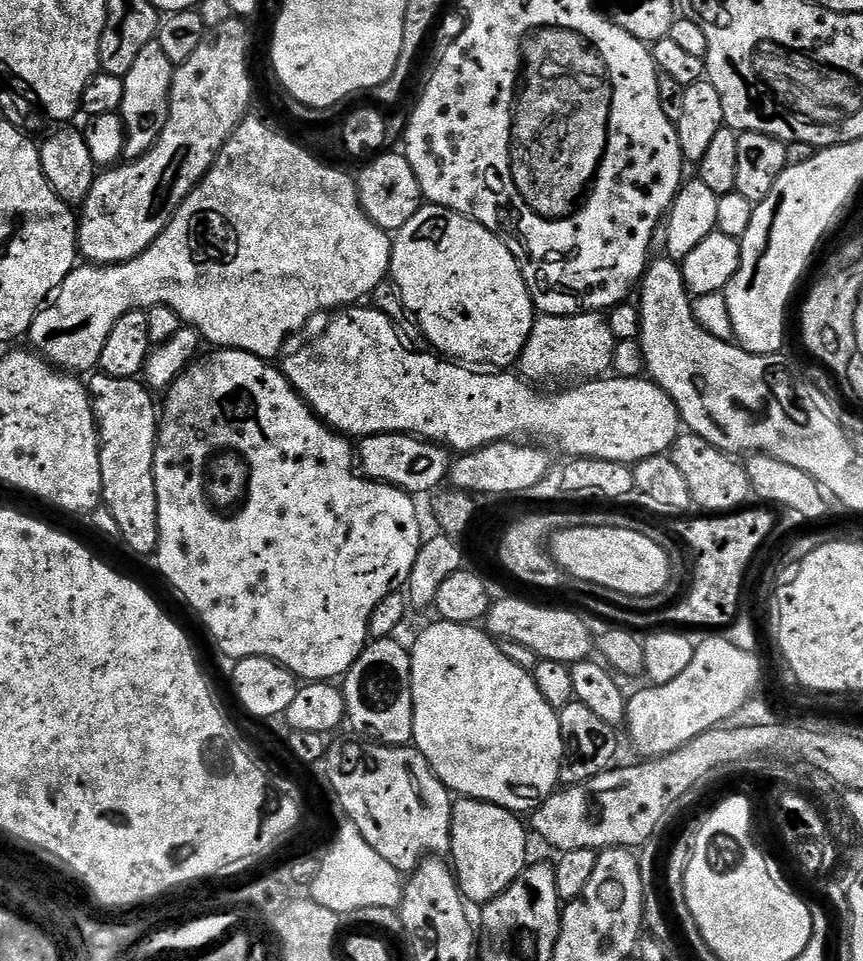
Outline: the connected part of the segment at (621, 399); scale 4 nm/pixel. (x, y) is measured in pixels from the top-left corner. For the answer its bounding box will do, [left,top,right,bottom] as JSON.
[282,306,682,466]

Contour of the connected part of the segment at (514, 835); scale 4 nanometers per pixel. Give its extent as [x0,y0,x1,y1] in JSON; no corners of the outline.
[450,798,529,906]

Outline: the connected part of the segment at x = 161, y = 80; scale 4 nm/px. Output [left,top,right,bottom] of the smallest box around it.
[119,42,174,161]

